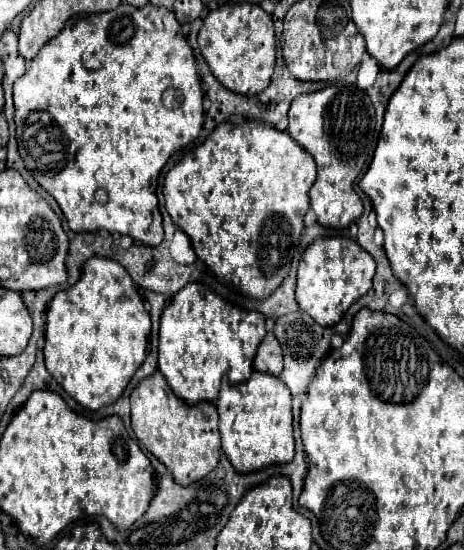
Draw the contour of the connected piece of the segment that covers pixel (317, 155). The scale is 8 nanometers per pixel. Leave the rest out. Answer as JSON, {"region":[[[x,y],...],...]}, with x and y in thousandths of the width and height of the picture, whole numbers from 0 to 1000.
{"region":[[[718,151],[692,165],[644,173],[623,198],[619,242],[662,271],[683,296],[683,329],[675,333],[666,358],[670,380],[696,413],[744,416],[778,387],[782,373],[761,344],[769,318],[782,311],[813,267],[808,198],[787,165],[769,155]]]}

